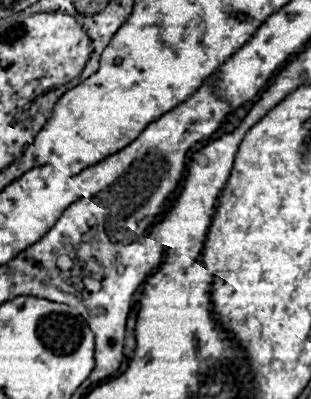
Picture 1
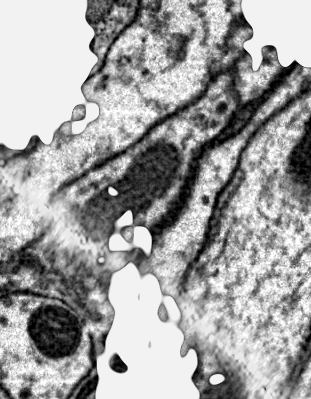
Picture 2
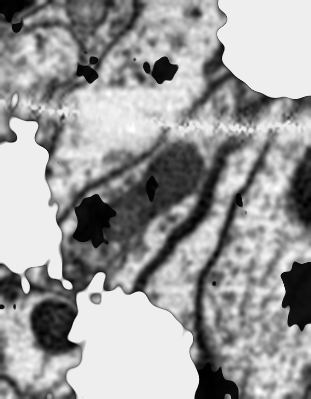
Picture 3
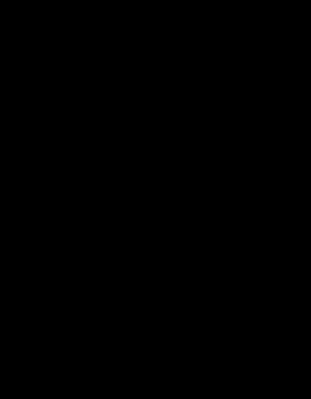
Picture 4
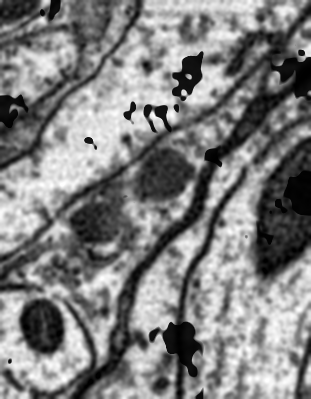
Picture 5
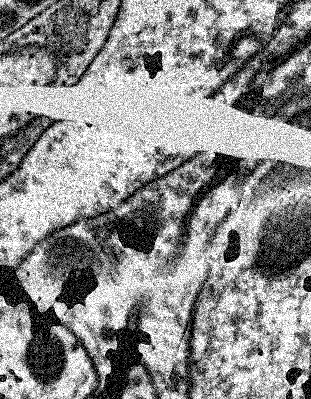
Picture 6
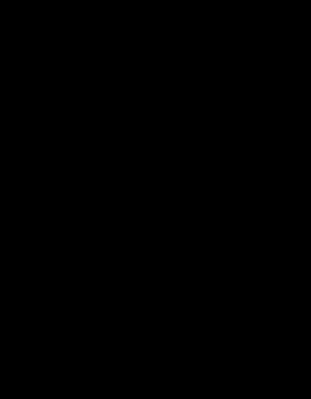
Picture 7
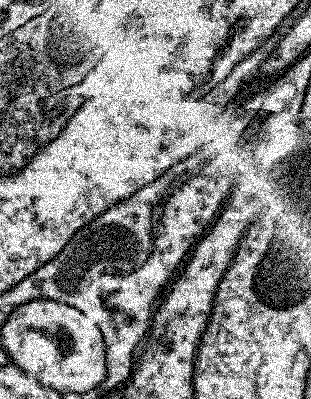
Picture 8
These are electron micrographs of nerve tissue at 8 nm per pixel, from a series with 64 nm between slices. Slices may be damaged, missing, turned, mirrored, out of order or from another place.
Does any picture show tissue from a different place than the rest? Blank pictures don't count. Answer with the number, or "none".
none

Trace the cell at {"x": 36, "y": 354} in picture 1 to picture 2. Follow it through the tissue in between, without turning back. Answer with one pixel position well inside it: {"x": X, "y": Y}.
{"x": 37, "y": 348}

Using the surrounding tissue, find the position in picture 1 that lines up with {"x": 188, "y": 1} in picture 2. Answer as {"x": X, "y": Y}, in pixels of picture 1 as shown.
{"x": 185, "y": 0}

